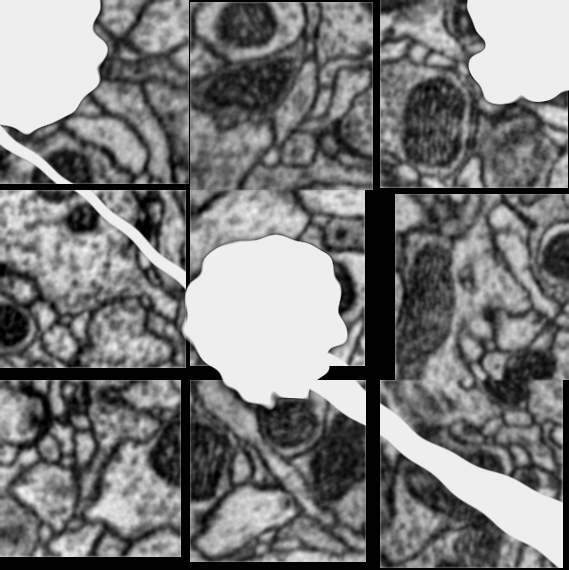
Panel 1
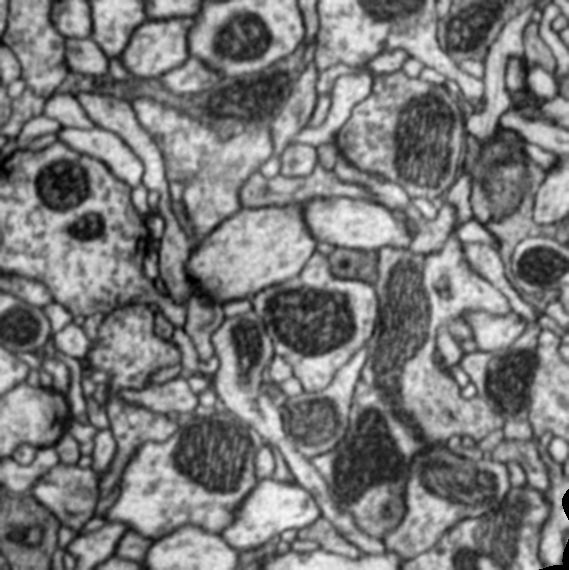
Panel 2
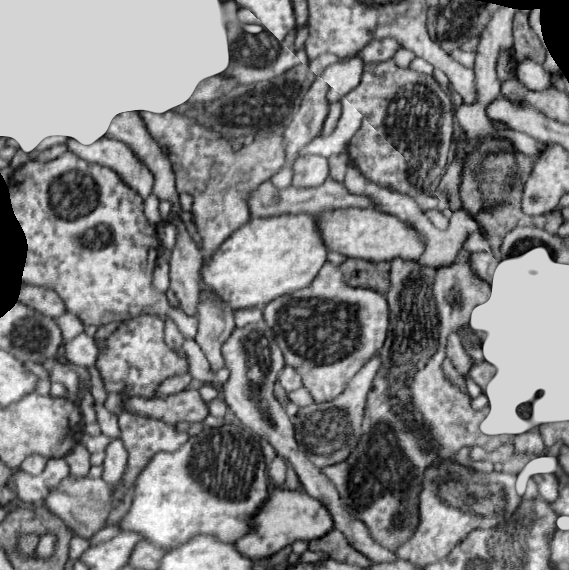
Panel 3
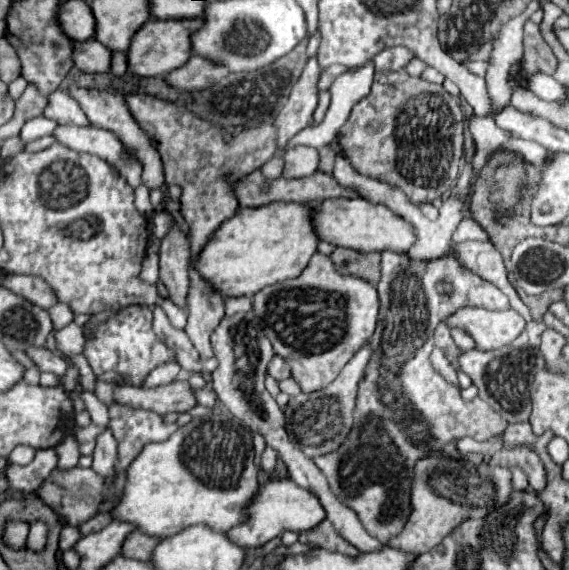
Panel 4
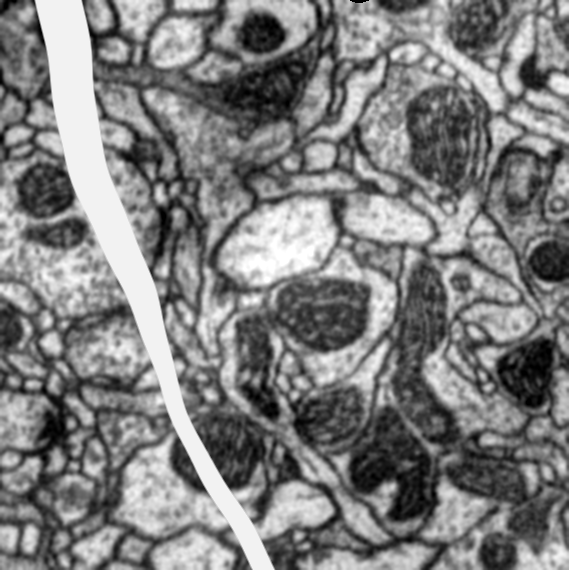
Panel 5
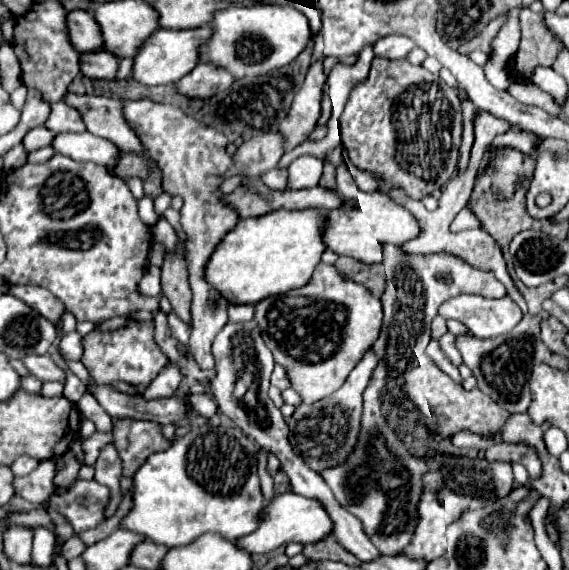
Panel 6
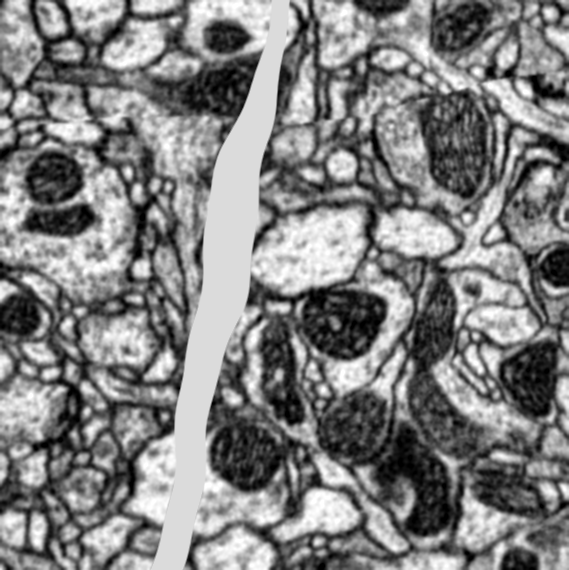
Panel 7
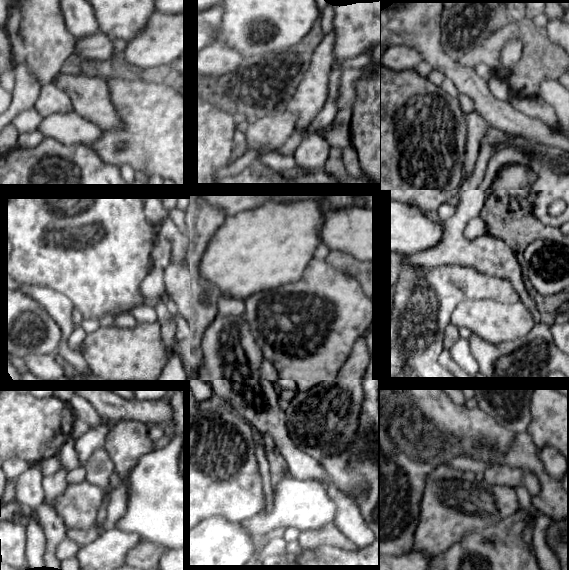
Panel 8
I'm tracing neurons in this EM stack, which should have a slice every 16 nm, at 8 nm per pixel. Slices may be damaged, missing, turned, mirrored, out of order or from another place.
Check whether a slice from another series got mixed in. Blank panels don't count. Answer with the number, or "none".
none

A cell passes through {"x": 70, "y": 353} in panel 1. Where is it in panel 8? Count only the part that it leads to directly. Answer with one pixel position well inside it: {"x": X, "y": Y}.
{"x": 77, "y": 338}

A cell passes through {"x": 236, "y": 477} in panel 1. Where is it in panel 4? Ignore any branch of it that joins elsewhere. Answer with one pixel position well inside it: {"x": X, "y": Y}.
{"x": 268, "y": 459}

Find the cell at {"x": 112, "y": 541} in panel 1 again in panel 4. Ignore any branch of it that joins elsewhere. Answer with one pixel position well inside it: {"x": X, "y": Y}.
{"x": 139, "y": 546}

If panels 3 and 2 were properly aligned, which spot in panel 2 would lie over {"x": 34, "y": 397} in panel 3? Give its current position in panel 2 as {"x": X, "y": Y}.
{"x": 23, "y": 387}

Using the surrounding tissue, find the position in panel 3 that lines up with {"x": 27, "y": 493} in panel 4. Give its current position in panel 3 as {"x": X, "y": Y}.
{"x": 38, "y": 503}

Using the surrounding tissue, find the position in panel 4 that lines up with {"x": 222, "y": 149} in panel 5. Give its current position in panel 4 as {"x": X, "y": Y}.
{"x": 206, "y": 155}

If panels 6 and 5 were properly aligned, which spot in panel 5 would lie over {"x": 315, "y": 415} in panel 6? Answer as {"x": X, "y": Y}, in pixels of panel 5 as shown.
{"x": 327, "y": 400}

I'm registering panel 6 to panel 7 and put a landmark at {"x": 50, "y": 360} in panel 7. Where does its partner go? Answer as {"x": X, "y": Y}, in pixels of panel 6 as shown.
{"x": 52, "y": 375}

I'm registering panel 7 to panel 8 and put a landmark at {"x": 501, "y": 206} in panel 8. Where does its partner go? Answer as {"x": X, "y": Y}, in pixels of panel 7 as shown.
{"x": 520, "y": 211}

